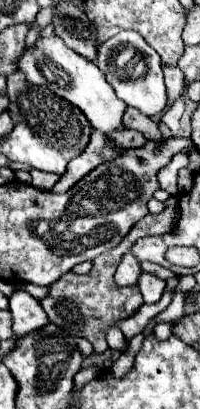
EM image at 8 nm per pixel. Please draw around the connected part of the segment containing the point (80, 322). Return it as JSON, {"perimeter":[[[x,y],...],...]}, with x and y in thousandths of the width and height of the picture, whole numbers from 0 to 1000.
{"perimeter":[[[830,506],[830,516],[810,516],[790,526],[740,521],[700,545],[680,545],[660,555],[660,565],[610,584],[610,594],[590,604],[570,604],[570,609],[550,609],[520,623],[470,633],[470,653],[460,653],[450,667],[430,667],[430,672],[380,672],[380,667],[310,672],[280,692],[260,692],[240,726],[200,736],[240,780],[260,790],[280,790],[300,804],[340,809],[350,819],[440,829],[470,844],[480,863],[530,858],[540,853],[530,804],[570,800],[610,780],[660,775],[700,756],[700,746],[720,741],[690,702],[670,702],[670,697],[660,702],[590,702],[570,692],[570,658],[590,653],[610,623],[660,604],[660,594],[680,594],[690,579],[710,584],[710,579],[740,579],[740,575],[840,570],[880,550],[880,535],[890,535],[890,506]]]}

